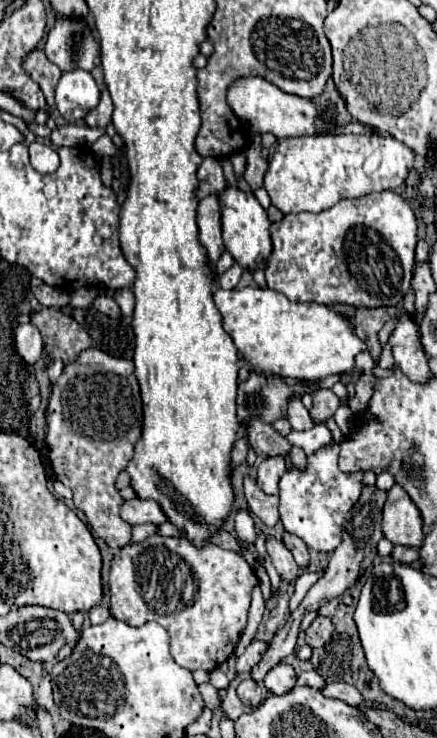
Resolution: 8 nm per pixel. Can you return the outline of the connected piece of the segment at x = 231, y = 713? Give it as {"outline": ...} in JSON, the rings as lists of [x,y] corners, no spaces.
{"outline":[[[230,685],[230,691],[228,691],[228,695],[224,697],[224,701],[222,701],[222,713],[224,713],[228,719],[236,721],[242,713],[250,713],[250,711],[252,711],[252,707],[244,705],[244,703],[238,699],[238,695],[236,695],[236,685]]]}

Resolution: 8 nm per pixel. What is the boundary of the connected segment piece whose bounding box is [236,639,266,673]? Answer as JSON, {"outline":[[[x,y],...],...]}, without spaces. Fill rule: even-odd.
{"outline":[[[254,639],[254,641],[244,649],[244,653],[238,657],[238,663],[236,663],[238,673],[250,671],[254,665],[258,665],[262,651],[266,651],[266,643],[264,643],[264,641],[256,641],[256,639]]]}

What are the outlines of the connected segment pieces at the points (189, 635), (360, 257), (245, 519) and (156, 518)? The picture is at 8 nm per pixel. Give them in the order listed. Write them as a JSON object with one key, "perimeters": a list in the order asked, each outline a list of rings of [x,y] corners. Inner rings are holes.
{"perimeters":[[[[152,535],[142,543],[122,547],[120,553],[114,555],[108,585],[112,617],[128,623],[130,627],[142,627],[150,621],[160,623],[170,633],[170,653],[180,667],[188,671],[212,671],[234,653],[236,641],[246,627],[250,593],[258,585],[258,577],[254,569],[234,551],[224,551],[212,543],[204,543],[202,549],[196,549],[184,537]]],[[[380,191],[380,193],[370,193],[364,195],[360,199],[352,199],[352,201],[340,201],[336,203],[332,209],[326,209],[322,213],[296,213],[296,215],[286,215],[282,221],[272,223],[270,225],[270,235],[272,235],[272,253],[266,259],[266,283],[270,289],[284,293],[290,301],[314,301],[314,303],[322,303],[322,305],[350,305],[356,309],[376,309],[376,307],[396,307],[402,303],[404,295],[410,291],[410,281],[414,277],[414,269],[416,269],[416,243],[418,243],[418,225],[416,225],[416,217],[412,207],[394,191]]],[[[238,511],[236,513],[236,533],[242,541],[254,545],[254,539],[256,539],[256,533],[254,533],[254,517],[250,513],[244,513],[244,511]]],[[[140,499],[124,501],[120,507],[120,517],[130,525],[140,525],[140,523],[160,525],[166,521],[162,509],[152,499],[148,499],[148,501],[140,501]]]]}

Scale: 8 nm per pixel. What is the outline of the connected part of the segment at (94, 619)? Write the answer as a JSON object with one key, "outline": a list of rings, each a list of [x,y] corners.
{"outline":[[[94,607],[94,609],[88,613],[90,625],[100,625],[100,623],[104,623],[108,617],[110,617],[110,611],[108,611],[106,607]]]}

